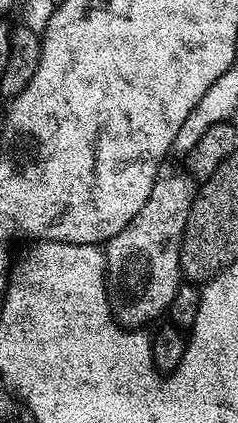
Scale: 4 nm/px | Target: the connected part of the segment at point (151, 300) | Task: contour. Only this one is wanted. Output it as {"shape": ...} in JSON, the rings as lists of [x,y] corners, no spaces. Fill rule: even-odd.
{"shape":[[[186,174],[160,175],[137,214],[105,245],[105,279],[111,315],[124,329],[139,330],[170,309],[181,283],[179,251],[183,231],[197,191],[196,181]]]}

